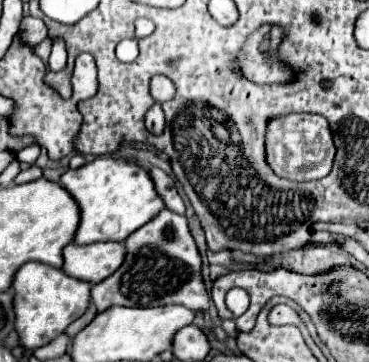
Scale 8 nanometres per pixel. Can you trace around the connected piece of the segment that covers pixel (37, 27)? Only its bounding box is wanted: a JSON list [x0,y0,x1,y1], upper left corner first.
[18,19,48,45]

